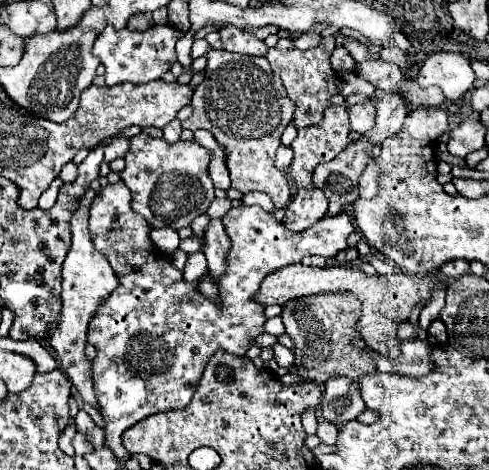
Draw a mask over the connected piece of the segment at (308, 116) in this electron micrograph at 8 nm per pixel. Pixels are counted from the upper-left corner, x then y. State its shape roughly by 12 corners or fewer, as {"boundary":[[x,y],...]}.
{"boundary":[[334,38],[312,50],[270,48],[300,130],[338,94]]}

